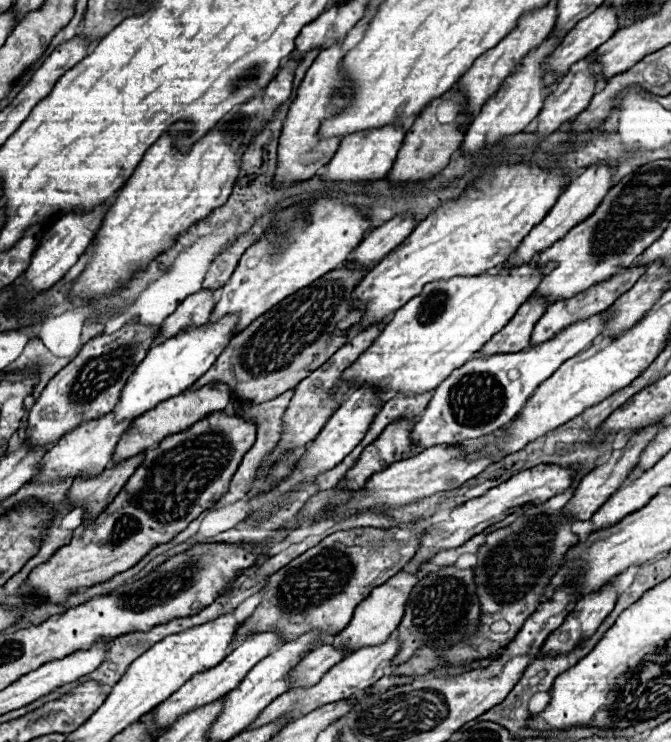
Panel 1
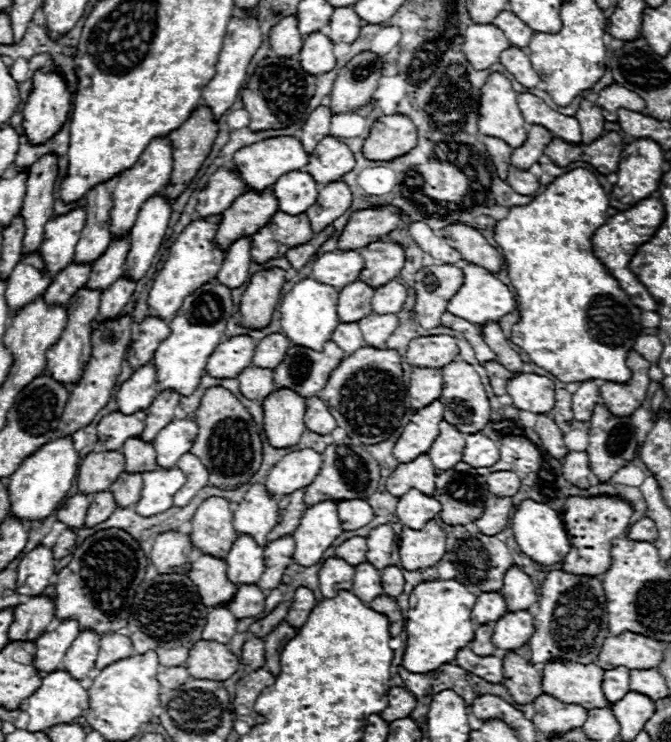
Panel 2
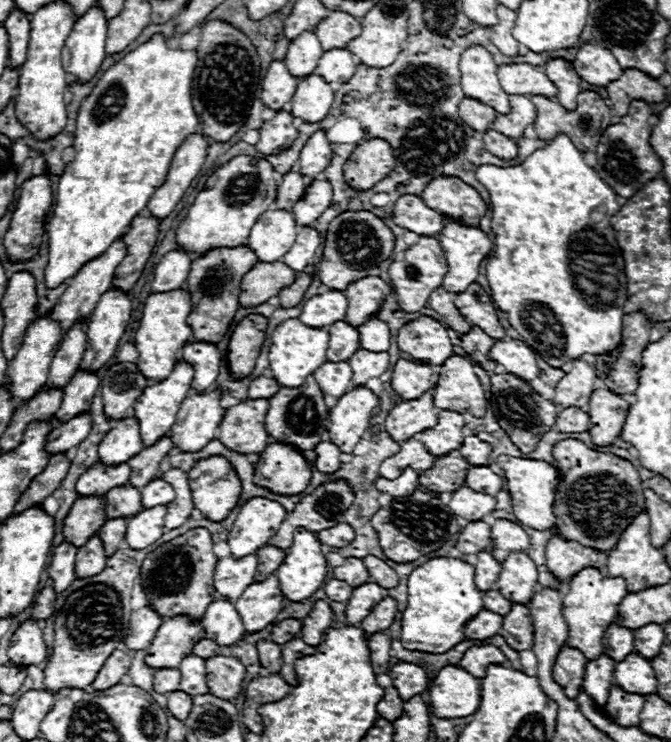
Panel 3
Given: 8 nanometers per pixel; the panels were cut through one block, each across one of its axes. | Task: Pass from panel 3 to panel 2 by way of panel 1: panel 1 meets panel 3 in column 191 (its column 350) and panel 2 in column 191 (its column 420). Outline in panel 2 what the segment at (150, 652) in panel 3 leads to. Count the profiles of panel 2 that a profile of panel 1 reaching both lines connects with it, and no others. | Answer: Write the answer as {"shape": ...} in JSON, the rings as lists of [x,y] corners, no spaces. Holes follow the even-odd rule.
{"shape":[[[204,554],[192,566],[188,576],[198,586],[202,602],[212,608],[214,604],[226,604],[234,598],[236,584],[232,584],[226,576],[226,560],[218,556]]]}

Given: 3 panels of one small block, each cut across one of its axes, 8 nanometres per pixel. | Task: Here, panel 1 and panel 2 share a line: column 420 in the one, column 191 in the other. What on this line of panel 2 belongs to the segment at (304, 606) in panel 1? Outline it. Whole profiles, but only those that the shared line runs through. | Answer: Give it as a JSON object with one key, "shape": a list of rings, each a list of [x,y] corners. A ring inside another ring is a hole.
{"shape":[[[206,498],[192,518],[192,544],[206,554],[216,554],[226,558],[232,544],[238,538],[234,530],[232,504],[226,498]]]}

